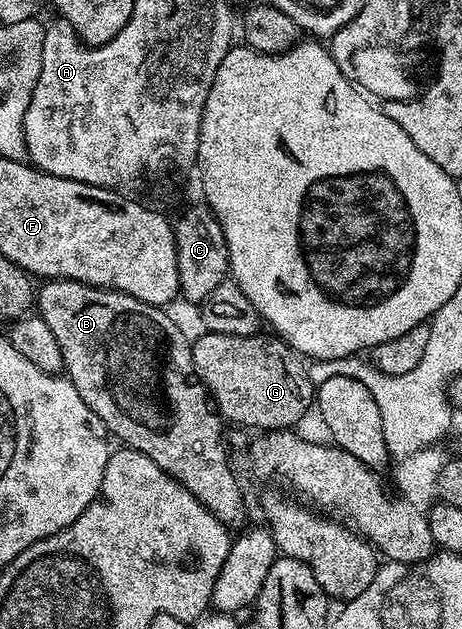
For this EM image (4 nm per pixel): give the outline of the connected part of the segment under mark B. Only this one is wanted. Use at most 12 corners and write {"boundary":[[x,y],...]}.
{"boundary":[[47,279],[37,316],[108,434],[223,525],[225,422],[160,306]]}

